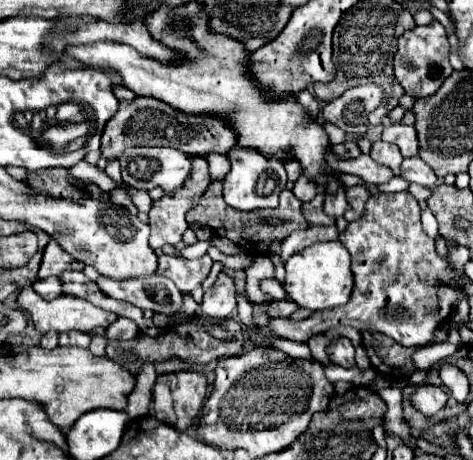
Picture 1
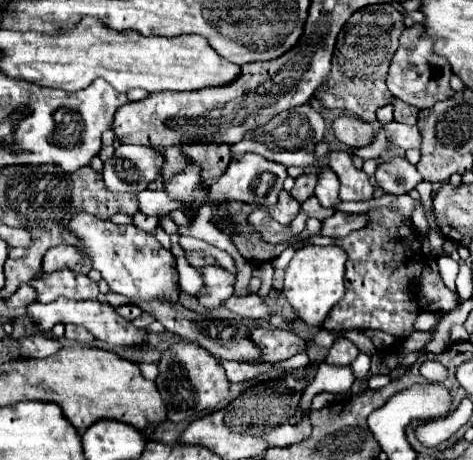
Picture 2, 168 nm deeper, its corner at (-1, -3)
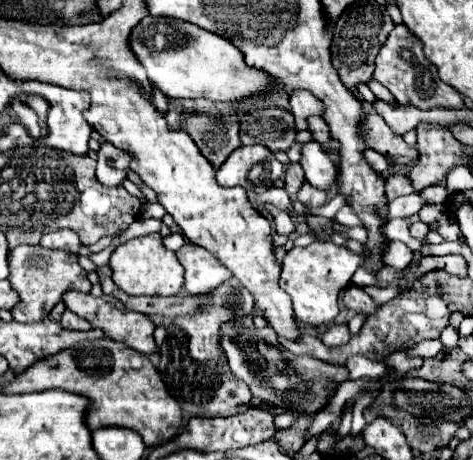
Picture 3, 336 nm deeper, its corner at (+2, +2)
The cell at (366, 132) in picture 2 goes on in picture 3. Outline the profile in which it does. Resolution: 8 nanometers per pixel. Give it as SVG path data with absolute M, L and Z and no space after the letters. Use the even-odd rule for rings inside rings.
M369 114L361 122L361 132L369 148L383 154L387 160L393 160L395 164L405 166L409 162L415 162L419 156L419 150L415 146L407 146L405 140L397 136L377 114Z

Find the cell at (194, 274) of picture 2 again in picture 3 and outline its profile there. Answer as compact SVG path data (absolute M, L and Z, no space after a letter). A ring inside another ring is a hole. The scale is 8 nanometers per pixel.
M171 232L167 237L163 239L163 243L166 248L176 252L185 244L185 237L179 233Z

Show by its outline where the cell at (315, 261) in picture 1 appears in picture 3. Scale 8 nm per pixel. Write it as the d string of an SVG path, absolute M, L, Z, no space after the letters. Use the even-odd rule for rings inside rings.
M311 242L305 248L293 246L283 260L281 288L291 296L297 320L313 326L331 324L339 314L339 292L351 282L353 272L362 265L363 256L333 242Z

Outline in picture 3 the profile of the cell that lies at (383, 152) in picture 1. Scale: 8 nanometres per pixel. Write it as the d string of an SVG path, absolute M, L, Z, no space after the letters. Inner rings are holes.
M391 176L391 178L387 178L387 184L385 184L387 200L395 200L395 198L407 196L407 194L413 194L413 186L409 184L407 176Z

